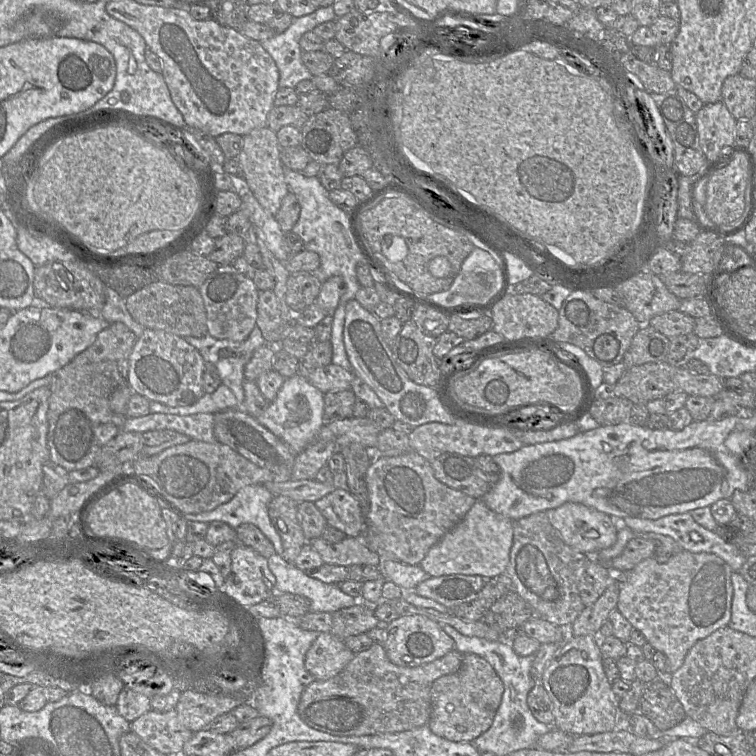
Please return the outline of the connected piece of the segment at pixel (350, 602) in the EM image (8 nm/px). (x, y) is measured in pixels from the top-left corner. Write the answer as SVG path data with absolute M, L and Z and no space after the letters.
M276 553L267 561L276 579L276 592L304 596L310 602L309 612L334 613L352 607L359 601L345 594L337 584L327 584L307 576L294 563L288 563Z

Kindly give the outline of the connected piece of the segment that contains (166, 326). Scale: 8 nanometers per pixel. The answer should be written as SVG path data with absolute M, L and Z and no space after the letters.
M157 280L128 296L125 304L132 318L145 329L163 330L182 338L200 338L208 334L203 299L193 286L172 285Z

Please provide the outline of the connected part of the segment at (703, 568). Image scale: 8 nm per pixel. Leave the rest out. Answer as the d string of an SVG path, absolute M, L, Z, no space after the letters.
M682 550L667 562L659 563L653 557L646 558L627 571L620 580L616 609L639 630L655 650L666 656L665 678L676 672L683 664L692 646L714 631L728 626L731 619L733 587L731 567L719 556Z

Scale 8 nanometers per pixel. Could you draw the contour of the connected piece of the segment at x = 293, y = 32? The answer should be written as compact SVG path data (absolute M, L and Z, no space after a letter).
M333 6L319 7L311 14L294 17L283 33L258 41L276 63L279 88L295 88L300 81L312 79L313 75L302 61L300 38L316 26L336 19Z

